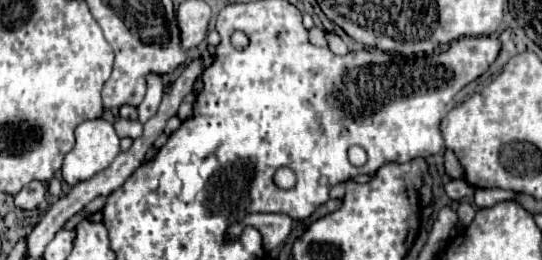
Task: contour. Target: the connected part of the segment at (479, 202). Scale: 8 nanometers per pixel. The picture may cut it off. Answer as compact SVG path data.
M477 189L475 191L475 205L485 209L485 207L493 207L495 203L509 201L511 197L513 197L513 191L505 191L505 189Z

